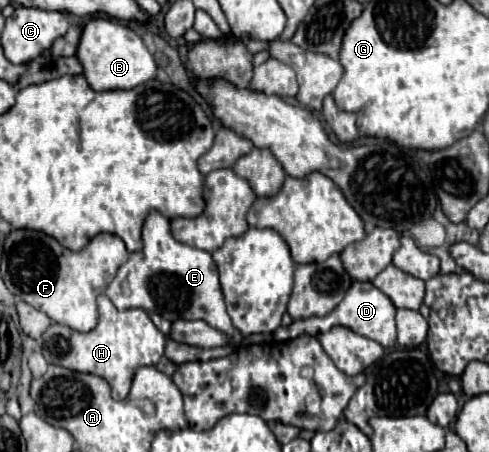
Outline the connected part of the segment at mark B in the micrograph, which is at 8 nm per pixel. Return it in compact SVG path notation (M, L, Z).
M90 19L82 29L76 57L82 63L84 77L88 79L94 91L130 89L144 81L154 79L156 75L156 61L148 47L144 45L142 37L136 35L130 27L122 25L120 21Z

